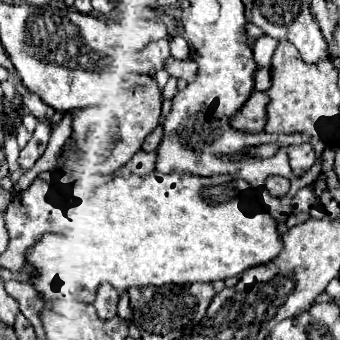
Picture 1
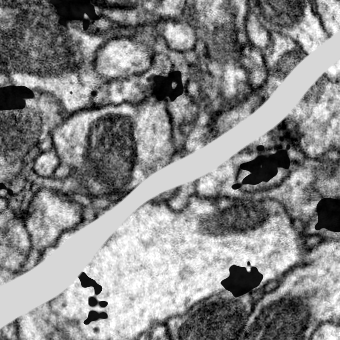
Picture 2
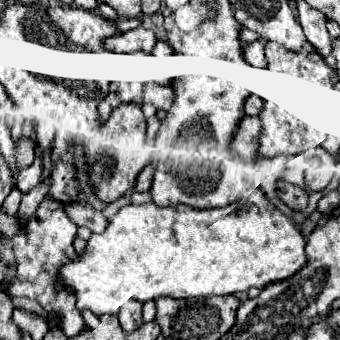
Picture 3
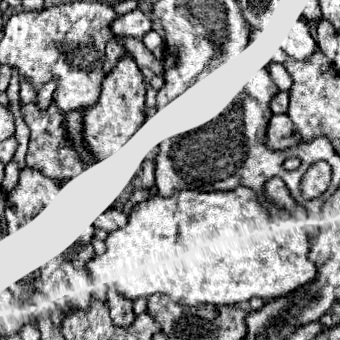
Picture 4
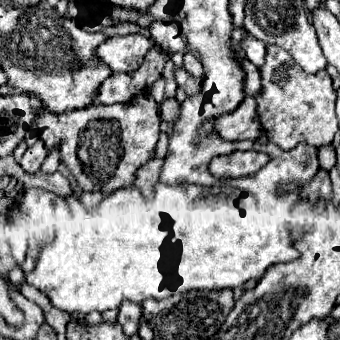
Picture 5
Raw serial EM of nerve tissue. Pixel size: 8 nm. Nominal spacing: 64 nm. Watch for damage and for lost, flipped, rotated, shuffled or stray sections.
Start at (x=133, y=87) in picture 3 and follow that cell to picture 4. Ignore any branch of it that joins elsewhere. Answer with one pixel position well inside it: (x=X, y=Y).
(x=115, y=50)

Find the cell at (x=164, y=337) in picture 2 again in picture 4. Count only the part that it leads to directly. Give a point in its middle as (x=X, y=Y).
(x=121, y=311)

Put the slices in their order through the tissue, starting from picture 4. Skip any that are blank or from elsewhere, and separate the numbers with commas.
4, 3, 1, 5, 2

